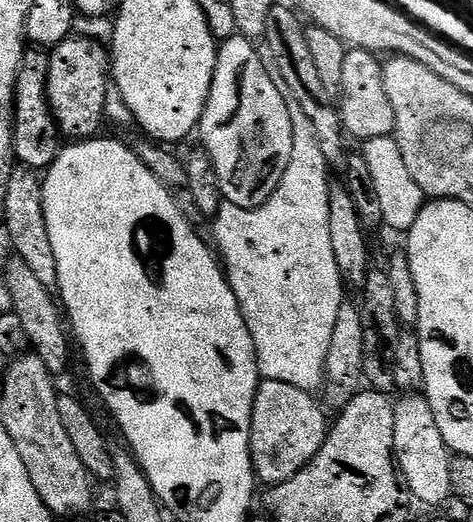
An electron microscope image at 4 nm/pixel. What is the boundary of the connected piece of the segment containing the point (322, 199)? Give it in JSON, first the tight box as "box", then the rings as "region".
{"box":[214,95,346,393],"region":[[[285,95],[284,101],[290,110],[290,126],[294,130],[294,150],[290,154],[290,166],[286,166],[286,174],[278,182],[274,194],[260,208],[239,208],[227,202],[221,203],[220,209],[216,212],[214,223],[216,228],[216,245],[219,259],[222,261],[222,267],[228,277],[228,285],[234,290],[238,298],[238,306],[246,326],[250,330],[250,338],[254,338],[254,350],[256,351],[256,365],[260,371],[261,377],[274,382],[290,382],[290,386],[298,386],[298,390],[306,390],[315,393],[324,382],[324,363],[326,362],[326,350],[330,350],[330,334],[334,334],[334,322],[338,322],[338,310],[346,303],[346,285],[340,279],[338,262],[334,262],[334,249],[330,246],[330,179],[328,180],[328,171],[330,165],[328,160],[322,154],[318,138],[314,134],[314,125],[310,123],[310,118],[294,102],[294,98]]]}

